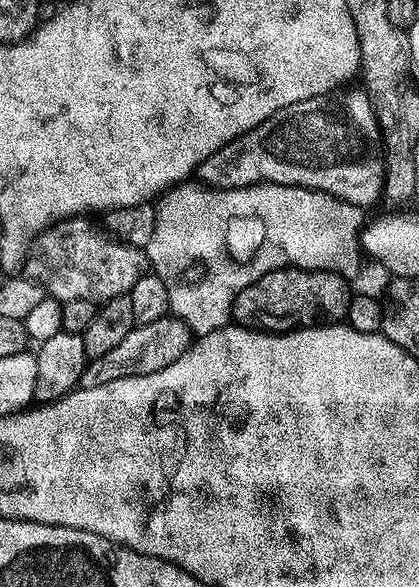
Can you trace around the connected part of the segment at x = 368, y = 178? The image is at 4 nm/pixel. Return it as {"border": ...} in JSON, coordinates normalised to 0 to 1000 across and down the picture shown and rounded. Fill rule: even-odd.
{"border":[[[797,155],[792,158],[773,158],[771,162],[752,162],[752,169],[723,169],[695,182],[675,182],[675,189],[656,189],[656,196],[640,199],[628,211],[587,227],[582,233],[566,233],[551,244],[523,250],[523,257],[513,257],[513,264],[496,267],[473,284],[468,300],[504,322],[585,322],[594,315],[621,315],[625,312],[644,315],[711,315],[716,322],[747,322],[754,329],[788,329],[790,334],[809,337],[811,342],[826,342],[854,353],[890,349],[900,341],[907,344],[919,319],[919,284],[912,274],[914,254],[902,245],[905,221],[900,216],[900,198],[890,194],[890,181],[881,177],[869,164],[840,165],[838,160],[823,157]]]}

